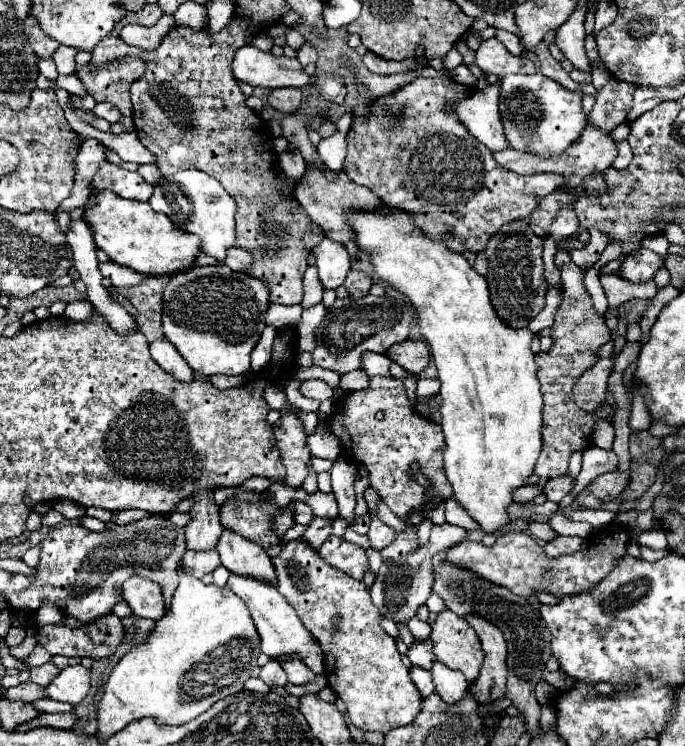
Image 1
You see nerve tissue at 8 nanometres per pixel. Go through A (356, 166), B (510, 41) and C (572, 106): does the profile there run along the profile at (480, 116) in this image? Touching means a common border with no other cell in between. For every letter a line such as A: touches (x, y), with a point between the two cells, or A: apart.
A: touches (463, 124)
B: apart
C: touches (500, 115)

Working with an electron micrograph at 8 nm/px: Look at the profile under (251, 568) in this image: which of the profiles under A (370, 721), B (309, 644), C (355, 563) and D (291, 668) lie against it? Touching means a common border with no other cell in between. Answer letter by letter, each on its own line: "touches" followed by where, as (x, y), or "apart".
A: touches (274, 571)
B: touches (252, 577)
C: apart
D: apart

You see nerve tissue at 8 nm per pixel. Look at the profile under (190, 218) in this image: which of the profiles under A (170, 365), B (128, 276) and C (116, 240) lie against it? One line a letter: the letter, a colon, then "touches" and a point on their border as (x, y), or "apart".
A: apart
B: apart
C: touches (176, 225)

